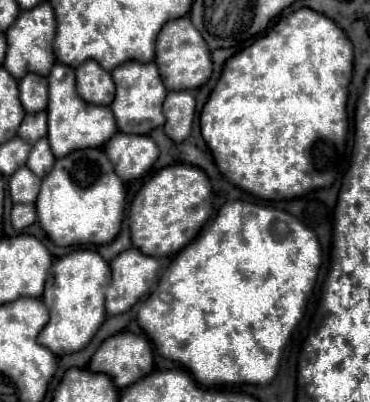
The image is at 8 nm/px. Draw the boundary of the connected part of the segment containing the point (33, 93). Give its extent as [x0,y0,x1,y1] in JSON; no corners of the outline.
[19,74,47,112]

